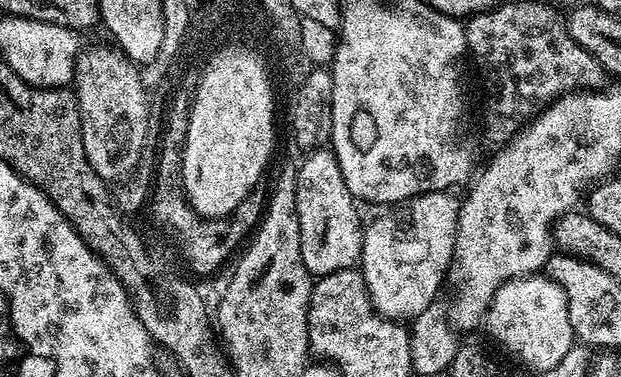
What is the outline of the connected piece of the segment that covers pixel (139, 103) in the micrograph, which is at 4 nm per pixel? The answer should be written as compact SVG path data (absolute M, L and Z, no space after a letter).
M114 46L109 47L98 48L87 56L85 53L77 61L72 91L80 106L84 154L88 162L92 162L92 170L96 170L96 174L100 174L102 180L113 182L124 179L141 162L142 151L145 150L148 142L150 120L148 89L143 83L143 73L125 52Z

